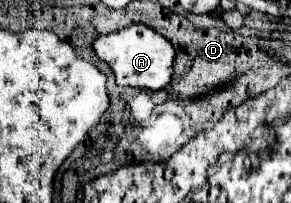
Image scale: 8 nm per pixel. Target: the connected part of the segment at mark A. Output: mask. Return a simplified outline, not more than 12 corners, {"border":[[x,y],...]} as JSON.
{"border":[[145,24],[95,38],[117,86],[155,92],[175,48]]}

